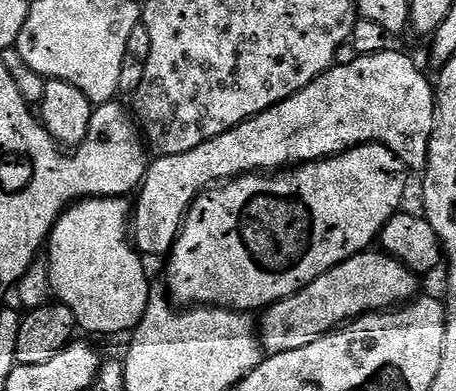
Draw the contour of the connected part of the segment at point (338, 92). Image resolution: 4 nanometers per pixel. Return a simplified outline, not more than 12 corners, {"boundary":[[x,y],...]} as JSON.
{"boundary":[[405,53],[152,159],[130,239],[166,257],[191,205],[248,174],[386,144],[426,169],[436,89]]}

